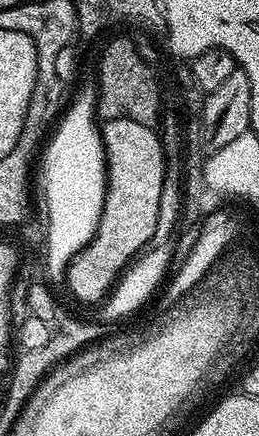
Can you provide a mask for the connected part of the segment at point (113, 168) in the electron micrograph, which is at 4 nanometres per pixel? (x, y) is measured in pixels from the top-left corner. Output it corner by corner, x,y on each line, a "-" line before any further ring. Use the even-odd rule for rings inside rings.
107,119
104,120
100,132
101,141
105,144
105,174
107,176
105,204
92,241
69,262
67,272
69,291
73,295
81,295
79,299
82,304
87,301
101,303
112,291
123,271
123,265
133,263
149,247
151,237
155,233
155,221
159,221
159,197
163,193
167,178
162,136
153,127
139,125
139,121
130,119

